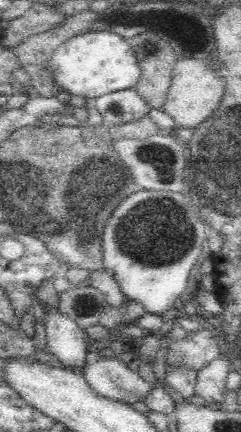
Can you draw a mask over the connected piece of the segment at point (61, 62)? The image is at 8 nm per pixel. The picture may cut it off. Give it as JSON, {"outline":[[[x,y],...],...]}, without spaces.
{"outline":[[[110,31],[86,32],[70,38],[54,50],[50,61],[53,80],[69,96],[82,96],[86,100],[133,88],[140,78],[140,69],[134,51],[120,35]]]}

